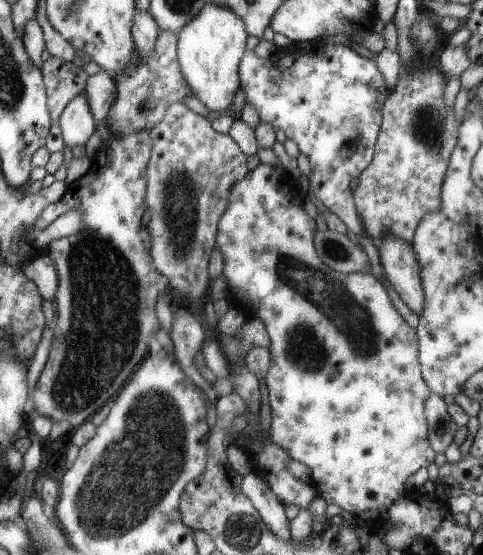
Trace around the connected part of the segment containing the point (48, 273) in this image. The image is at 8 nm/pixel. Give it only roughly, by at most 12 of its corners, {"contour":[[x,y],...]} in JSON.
{"contour":[[49,255],[26,260],[23,272],[36,281],[43,298],[53,301],[58,285]]}

